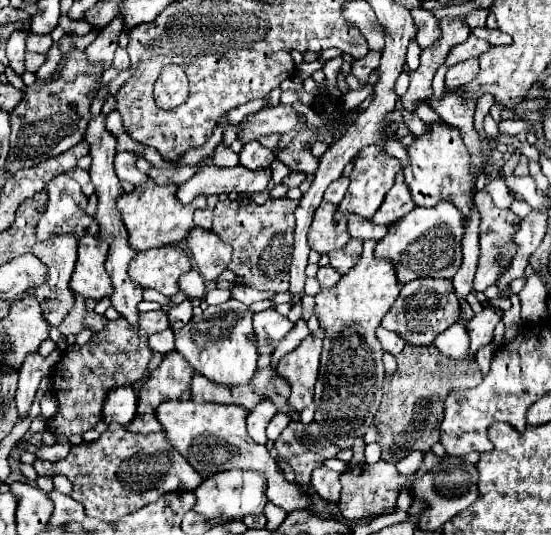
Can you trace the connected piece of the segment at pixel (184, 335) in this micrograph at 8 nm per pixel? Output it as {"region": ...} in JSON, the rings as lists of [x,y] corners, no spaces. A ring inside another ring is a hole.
{"region":[[[228,300],[220,306],[208,306],[200,316],[192,316],[192,320],[176,330],[176,350],[184,356],[184,360],[210,382],[224,386],[240,386],[250,382],[256,372],[256,340],[252,334],[252,314],[248,306],[238,300]]]}

